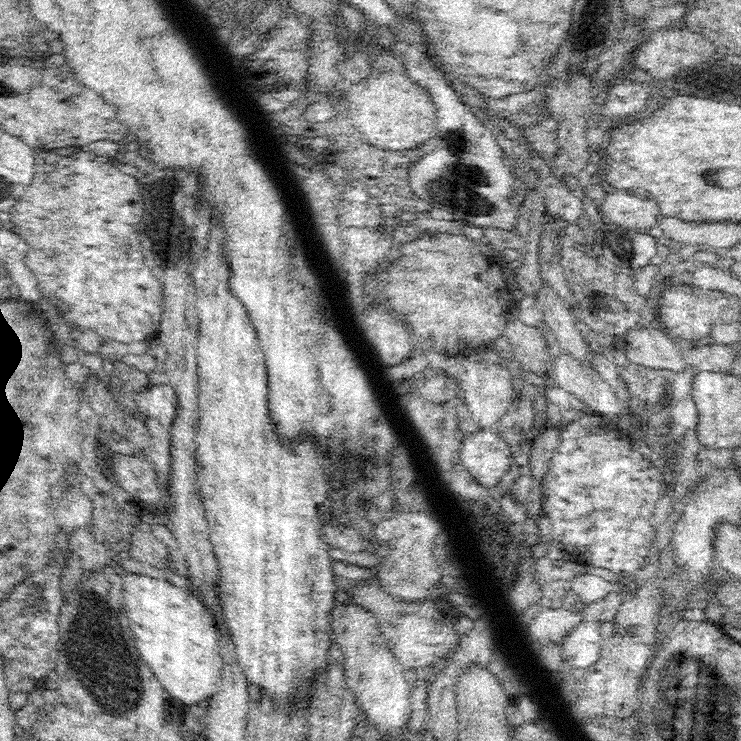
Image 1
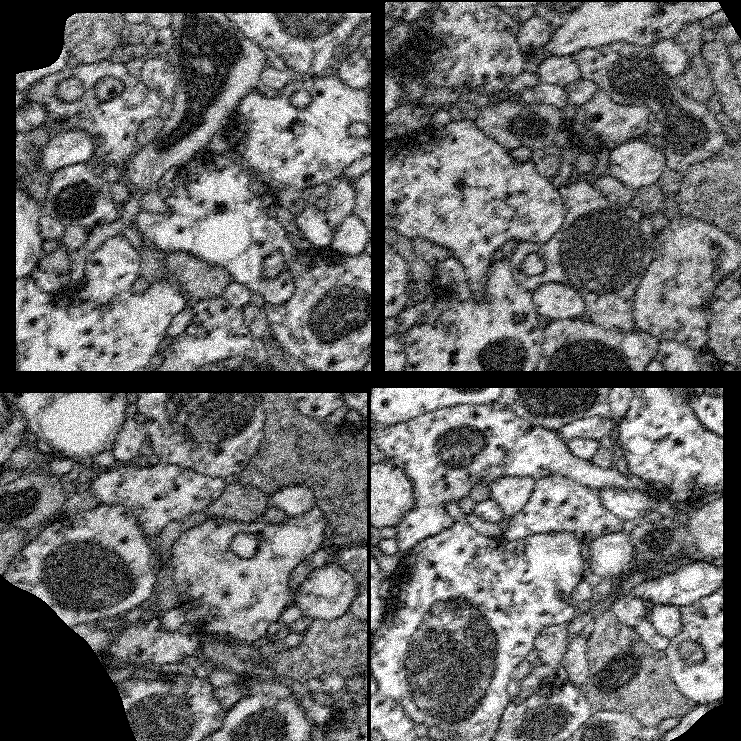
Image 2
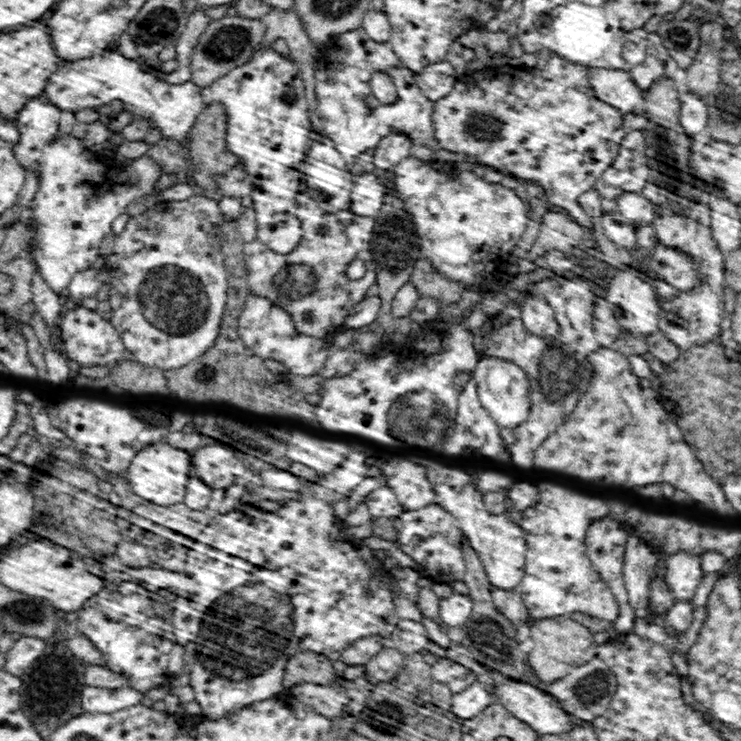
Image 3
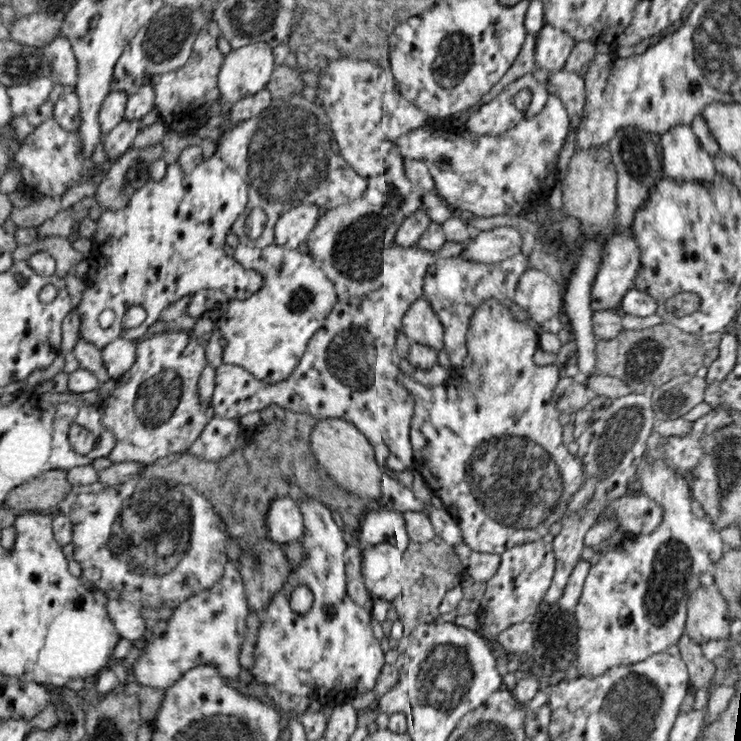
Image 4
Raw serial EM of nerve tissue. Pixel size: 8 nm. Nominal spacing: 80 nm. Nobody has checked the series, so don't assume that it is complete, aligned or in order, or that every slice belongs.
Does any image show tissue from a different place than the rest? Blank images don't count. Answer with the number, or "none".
1

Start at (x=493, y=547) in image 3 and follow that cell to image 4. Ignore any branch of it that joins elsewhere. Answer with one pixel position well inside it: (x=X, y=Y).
(x=350, y=372)

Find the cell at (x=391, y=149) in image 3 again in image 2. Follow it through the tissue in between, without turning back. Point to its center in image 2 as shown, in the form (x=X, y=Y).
(x=341, y=200)

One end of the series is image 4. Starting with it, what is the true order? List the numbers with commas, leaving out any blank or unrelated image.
4, 2, 3

